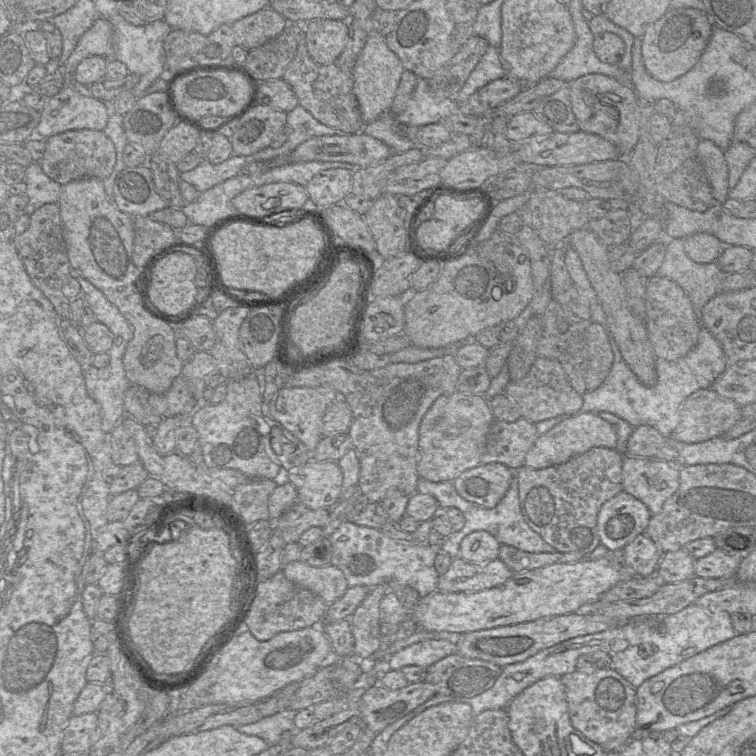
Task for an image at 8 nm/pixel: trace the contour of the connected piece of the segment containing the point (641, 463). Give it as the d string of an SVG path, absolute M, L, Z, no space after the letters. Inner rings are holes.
M625 455L623 460L623 491L644 503L652 515L659 513L663 504L679 488L679 466L663 460Z

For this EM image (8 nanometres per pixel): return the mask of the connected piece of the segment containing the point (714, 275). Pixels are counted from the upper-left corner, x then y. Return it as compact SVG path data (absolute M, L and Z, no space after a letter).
M681 238L667 239L666 247L666 254L657 275L670 279L682 287L690 298L693 310L700 323L703 307L719 293L721 283L729 274L720 269L717 260L708 264L694 262L685 253L683 239Z

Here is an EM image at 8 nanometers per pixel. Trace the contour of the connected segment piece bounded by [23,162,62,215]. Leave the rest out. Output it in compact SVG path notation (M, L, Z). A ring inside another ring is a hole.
M39 162L26 167L23 181L27 185L25 193L29 197L29 203L23 211L27 215L31 215L44 204L58 202L62 185L47 176Z

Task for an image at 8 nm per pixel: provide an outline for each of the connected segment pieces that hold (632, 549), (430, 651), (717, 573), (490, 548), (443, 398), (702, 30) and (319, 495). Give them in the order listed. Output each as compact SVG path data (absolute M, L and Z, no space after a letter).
M645 533L624 548L624 565L629 576L648 577L655 574L664 552Z
M424 640L405 647L391 656L390 670L415 665L427 669L435 662L457 653L456 645L447 640Z
M717 548L712 553L695 561L694 573L695 576L704 578L733 577L742 559Z
M474 531L460 543L460 557L469 562L488 562L498 559L501 544L487 531Z
M456 391L439 396L424 415L419 428L419 477L431 482L454 481L464 471L480 465L486 436L494 420L484 395Z
M690 7L669 8L660 19L647 27L642 36L641 52L646 70L662 82L671 82L684 75L698 62L713 28L705 11Z
M310 459L282 476L295 486L298 502L312 510L334 508L339 502L343 473L337 461Z

